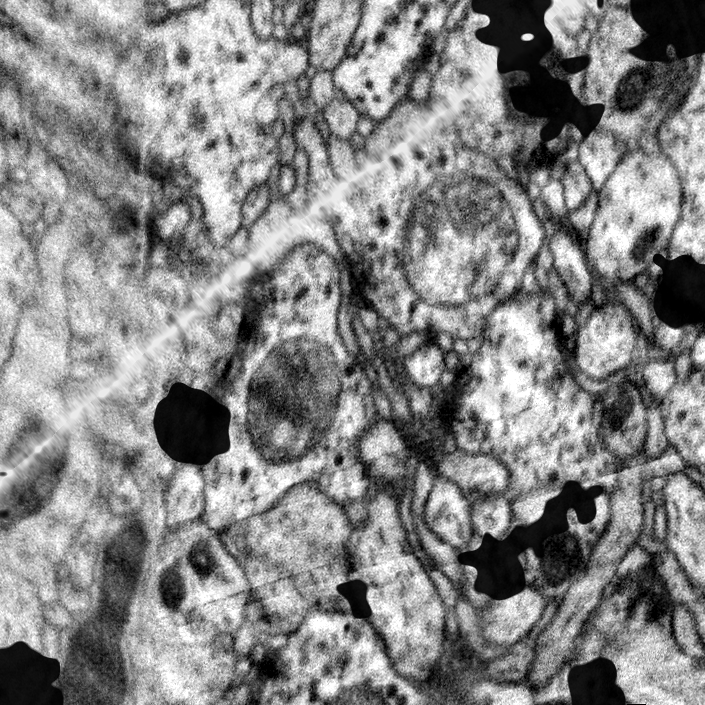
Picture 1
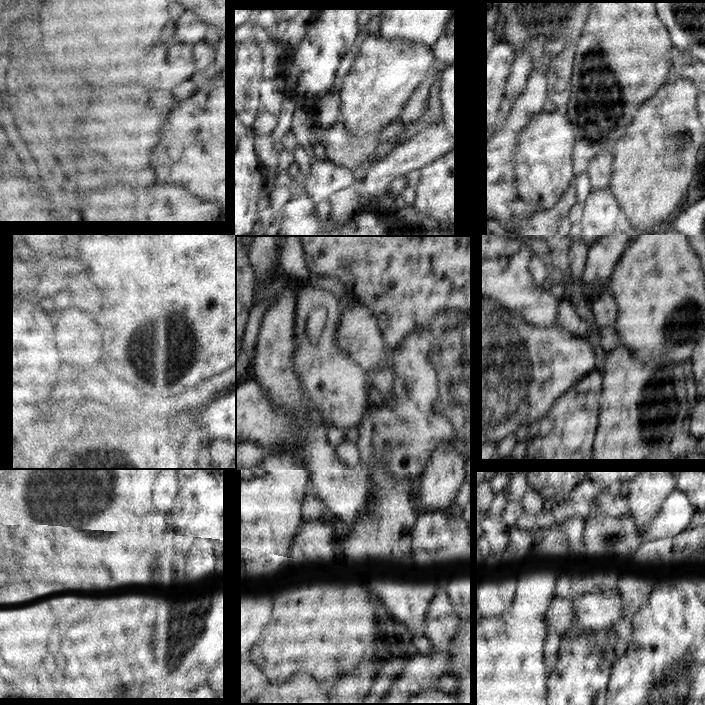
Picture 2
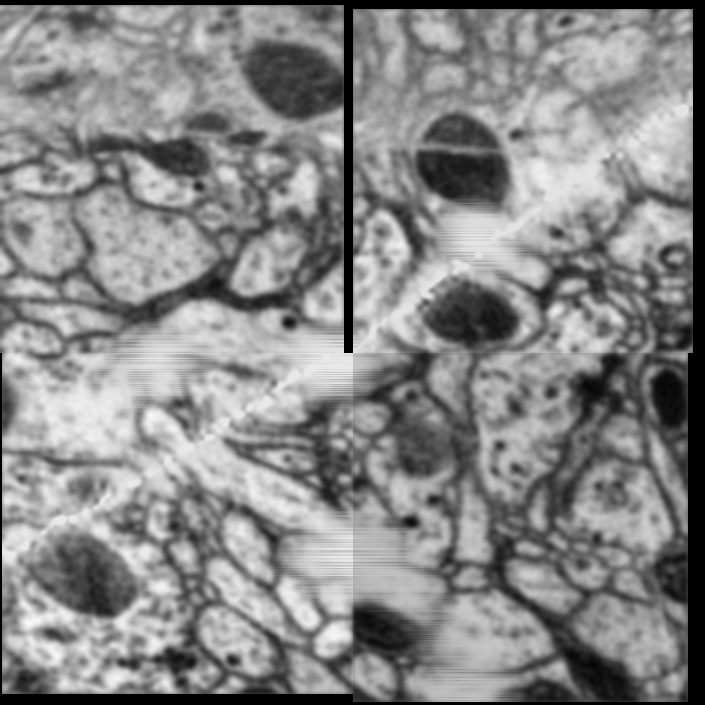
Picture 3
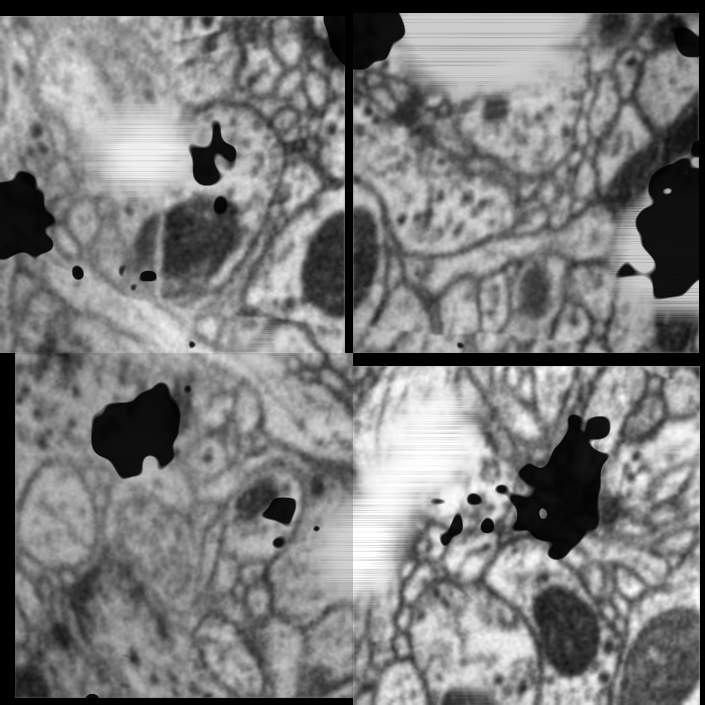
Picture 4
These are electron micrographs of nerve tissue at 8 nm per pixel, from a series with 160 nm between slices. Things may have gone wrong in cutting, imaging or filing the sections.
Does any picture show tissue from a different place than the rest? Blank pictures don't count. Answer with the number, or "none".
none

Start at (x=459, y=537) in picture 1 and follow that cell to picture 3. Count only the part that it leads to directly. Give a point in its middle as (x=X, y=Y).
(x=158, y=427)

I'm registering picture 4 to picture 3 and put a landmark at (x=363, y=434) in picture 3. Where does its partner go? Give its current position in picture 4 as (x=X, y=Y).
(x=506, y=370)

